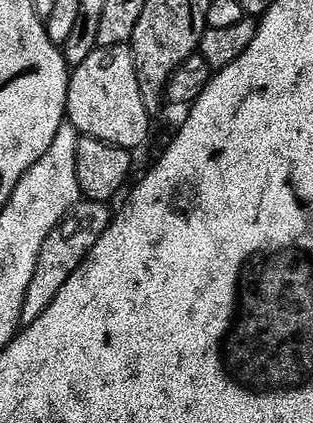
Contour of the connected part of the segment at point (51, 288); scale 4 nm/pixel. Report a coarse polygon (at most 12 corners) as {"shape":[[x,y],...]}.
{"shape":[[80,200],[47,236],[29,297],[43,307],[111,226],[102,201]]}

